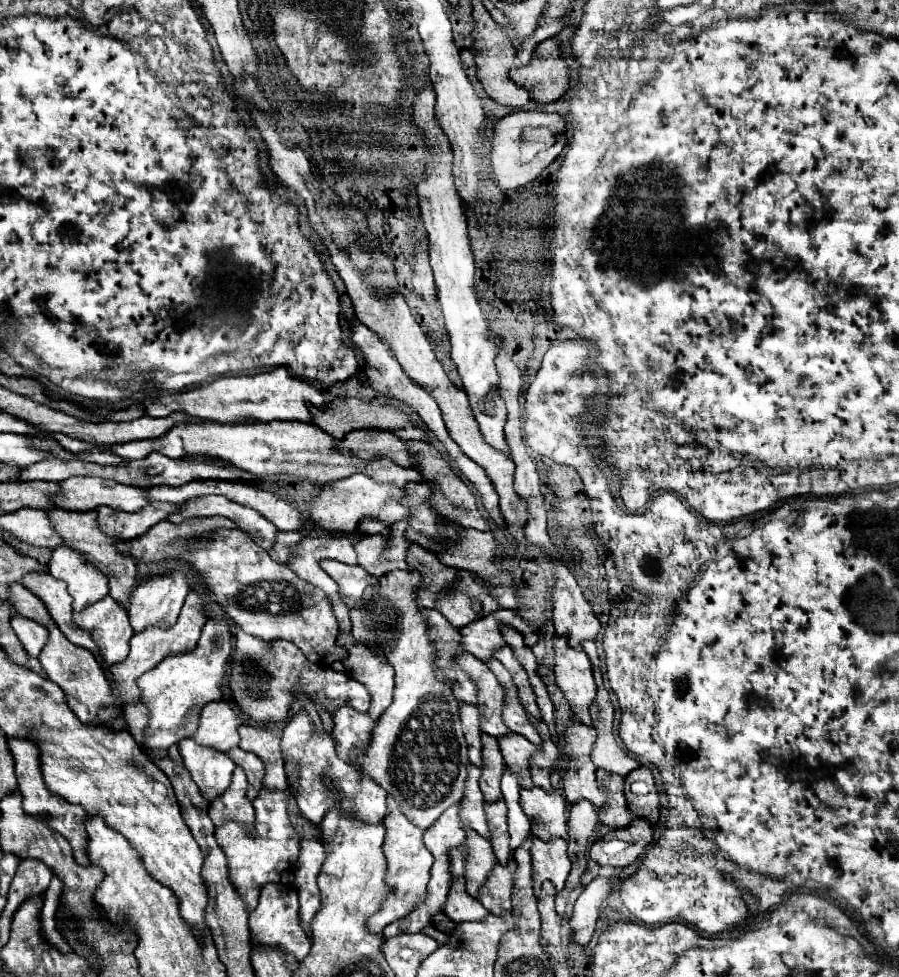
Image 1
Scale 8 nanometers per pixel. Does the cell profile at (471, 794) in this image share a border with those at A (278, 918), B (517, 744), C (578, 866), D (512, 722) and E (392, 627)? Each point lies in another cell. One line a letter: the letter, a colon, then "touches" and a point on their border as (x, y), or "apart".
A: apart
B: apart
C: apart
D: apart
E: touches (464, 782)

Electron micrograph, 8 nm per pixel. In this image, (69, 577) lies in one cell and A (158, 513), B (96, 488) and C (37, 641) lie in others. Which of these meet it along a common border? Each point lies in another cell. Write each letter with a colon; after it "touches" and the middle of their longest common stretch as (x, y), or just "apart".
A: apart
B: apart
C: apart

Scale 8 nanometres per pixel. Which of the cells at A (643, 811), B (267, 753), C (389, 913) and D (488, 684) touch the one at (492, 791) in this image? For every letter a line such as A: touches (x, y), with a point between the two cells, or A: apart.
A: apart
B: apart
C: apart
D: touches (489, 734)

